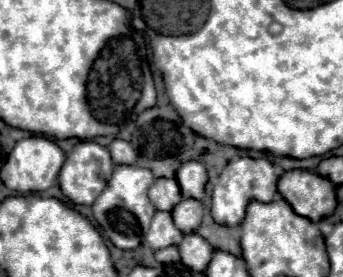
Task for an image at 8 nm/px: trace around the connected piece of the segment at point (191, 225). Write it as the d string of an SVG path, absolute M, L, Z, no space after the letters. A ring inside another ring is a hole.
M182 200L174 210L172 210L174 224L180 228L180 232L196 232L202 220L202 202L200 200Z

